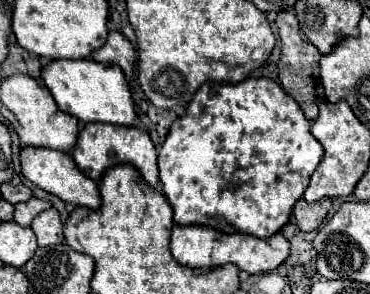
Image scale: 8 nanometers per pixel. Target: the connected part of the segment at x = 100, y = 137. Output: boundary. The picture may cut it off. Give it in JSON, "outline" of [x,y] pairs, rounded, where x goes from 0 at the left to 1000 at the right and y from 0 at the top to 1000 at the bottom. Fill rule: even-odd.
{"outline":[[[230,422],[208,463],[208,490],[192,510],[192,531],[214,578],[246,612],[268,619],[278,585],[311,558],[359,558],[392,619],[414,639],[430,639],[424,599],[424,510],[397,449],[365,435],[311,435],[311,422]]]}

